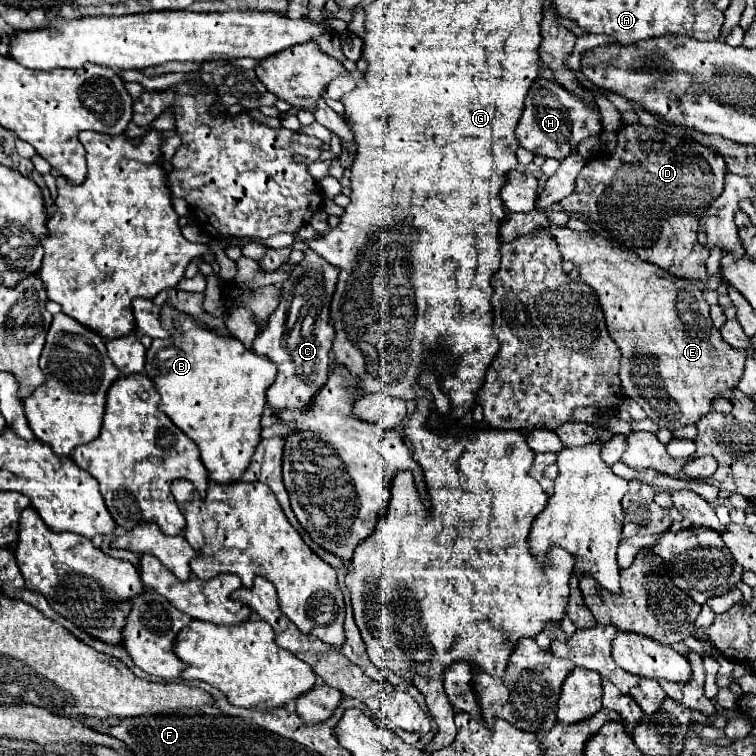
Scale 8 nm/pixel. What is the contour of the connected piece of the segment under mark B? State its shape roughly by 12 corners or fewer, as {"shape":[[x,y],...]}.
{"shape":[[162,304],[144,374],[214,482],[260,442],[276,364]]}

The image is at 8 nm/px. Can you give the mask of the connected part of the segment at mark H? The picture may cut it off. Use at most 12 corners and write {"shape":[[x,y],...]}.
{"shape":[[540,74],[516,128],[522,148],[566,158],[600,136],[600,108]]}

